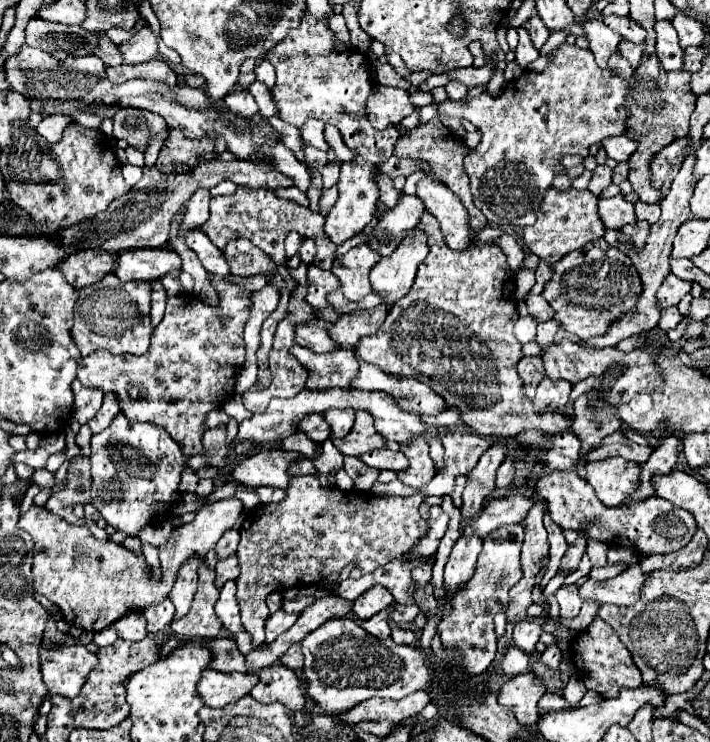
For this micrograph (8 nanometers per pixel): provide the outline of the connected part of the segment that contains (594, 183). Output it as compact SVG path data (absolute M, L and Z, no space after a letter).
M597 165L597 169L593 171L593 179L589 183L589 191L599 195L603 189L611 185L611 177L613 177L613 169L609 165Z

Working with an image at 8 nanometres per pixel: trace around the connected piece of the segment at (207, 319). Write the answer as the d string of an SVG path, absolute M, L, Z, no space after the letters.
M229 281L227 293L221 293L221 309L195 309L195 297L171 295L163 321L151 335L151 345L145 355L115 355L107 349L93 351L79 359L77 379L85 387L95 387L113 393L121 413L133 421L163 425L187 453L203 451L201 435L203 421L211 410L220 409L234 394L239 369L245 361L243 327L251 313L251 291Z

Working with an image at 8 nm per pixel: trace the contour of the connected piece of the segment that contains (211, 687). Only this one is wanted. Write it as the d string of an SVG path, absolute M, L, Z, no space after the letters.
M211 669L203 671L205 677L199 683L199 697L207 707L223 707L231 701L241 699L255 685L255 675L245 673L215 673Z

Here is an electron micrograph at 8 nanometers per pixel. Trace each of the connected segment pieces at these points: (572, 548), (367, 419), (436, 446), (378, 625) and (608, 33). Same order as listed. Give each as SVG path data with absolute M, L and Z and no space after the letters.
M581 531L581 537L583 537L583 539L577 539L577 543L569 545L569 549L567 549L565 557L561 559L561 569L563 569L563 571L567 571L567 573L571 573L571 571L575 571L575 569L577 569L577 565L579 565L581 557L583 557L583 553L585 553L585 543L587 543L585 539L587 539L587 535Z
M357 411L355 429L351 429L351 433L343 439L333 439L333 443L337 445L337 449L341 449L341 453L353 457L361 457L363 453L373 449L387 449L383 435L375 431L373 417L367 411Z
M434 436L428 441L430 446L429 455L432 458L434 464L440 471L444 467L444 448L439 436Z
M393 607L383 609L383 611L377 613L375 617L363 621L361 627L367 629L371 635L379 637L379 639L387 639L387 637L391 637L391 619L389 619L391 613L393 613Z
M593 19L593 21L587 21L585 25L585 33L587 33L587 41L589 41L589 47L595 55L595 61L601 69L607 69L607 61L613 53L617 53L619 49L619 43L623 37L619 37L619 33L613 33L611 29L607 29L607 25L603 25L601 19Z

